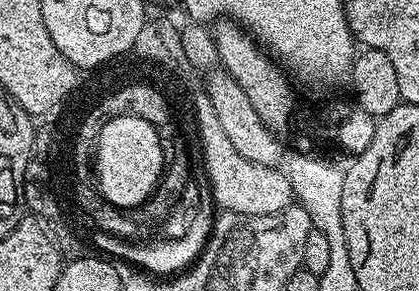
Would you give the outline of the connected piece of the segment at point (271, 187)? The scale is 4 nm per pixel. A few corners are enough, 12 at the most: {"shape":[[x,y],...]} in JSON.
{"shape":[[210,102],[196,119],[209,194],[223,212],[281,215],[281,170],[240,157]]}

